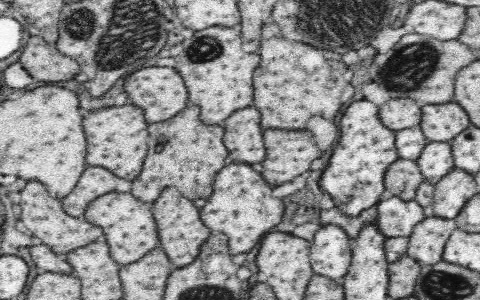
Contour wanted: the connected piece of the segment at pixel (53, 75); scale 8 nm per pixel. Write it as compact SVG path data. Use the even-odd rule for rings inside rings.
M32 34L22 49L20 64L37 81L47 83L72 80L81 70L72 57L62 54L40 35Z

